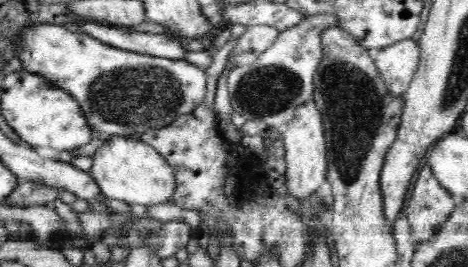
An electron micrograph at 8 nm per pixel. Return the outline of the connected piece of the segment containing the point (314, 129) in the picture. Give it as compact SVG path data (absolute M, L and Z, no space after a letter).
M314 101L299 105L295 117L281 129L286 162L286 187L299 201L308 201L326 181L327 149L323 120Z

